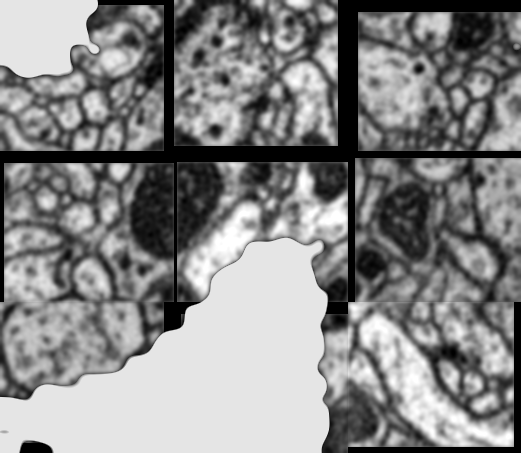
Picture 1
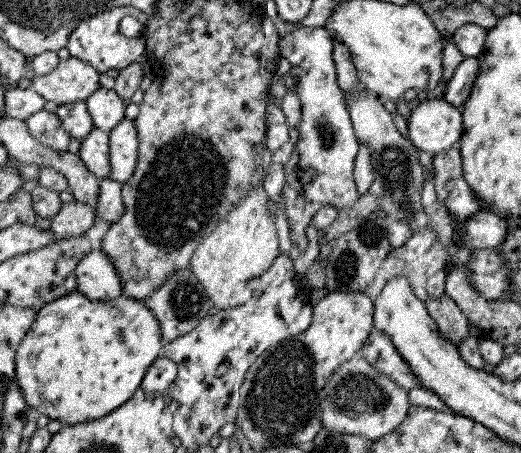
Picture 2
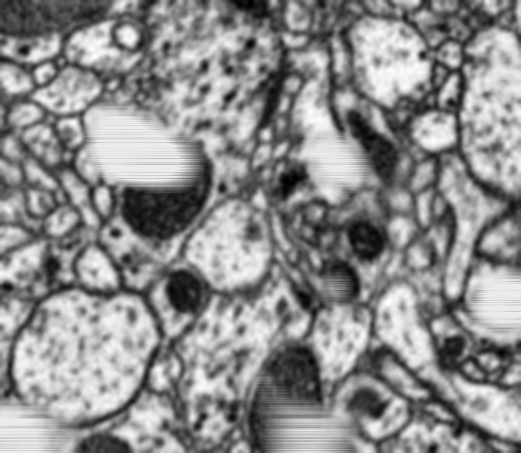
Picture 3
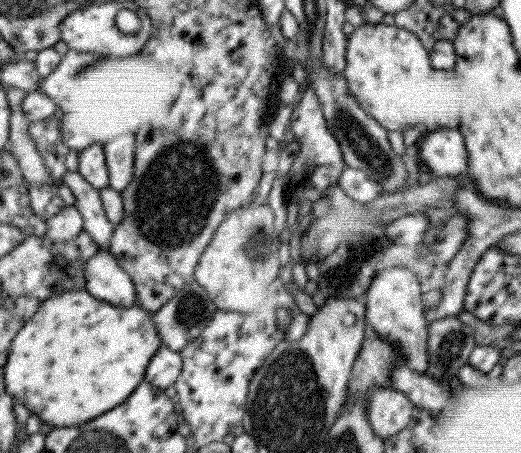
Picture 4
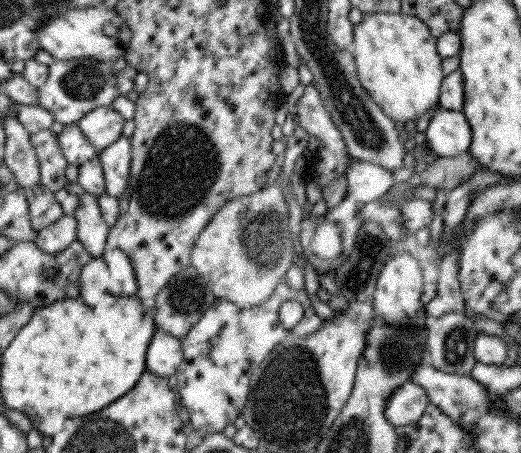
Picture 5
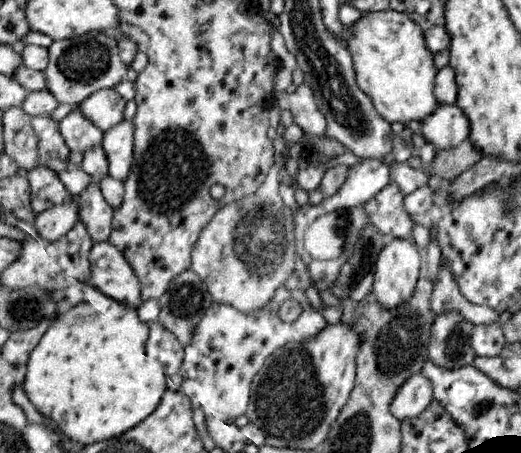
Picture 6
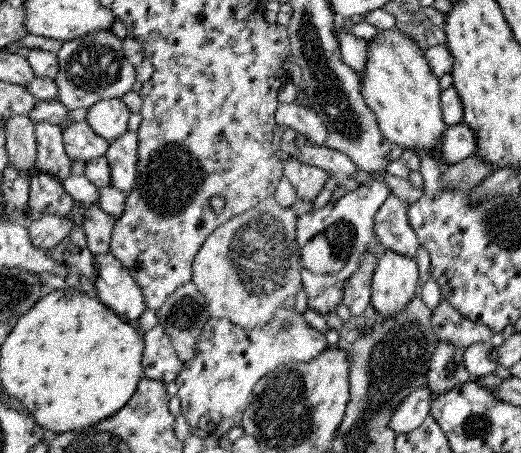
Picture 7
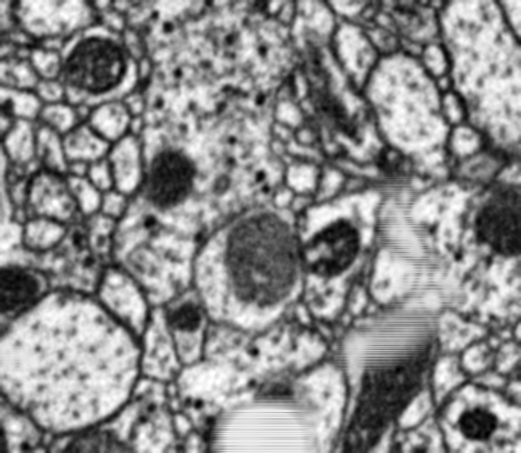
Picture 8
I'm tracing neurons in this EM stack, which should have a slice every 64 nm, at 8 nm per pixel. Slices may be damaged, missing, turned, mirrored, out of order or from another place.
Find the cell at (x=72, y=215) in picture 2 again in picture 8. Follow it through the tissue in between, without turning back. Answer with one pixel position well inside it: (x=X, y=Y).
(x=42, y=234)

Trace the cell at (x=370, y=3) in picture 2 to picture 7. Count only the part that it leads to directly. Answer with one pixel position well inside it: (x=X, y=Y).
(x=405, y=94)

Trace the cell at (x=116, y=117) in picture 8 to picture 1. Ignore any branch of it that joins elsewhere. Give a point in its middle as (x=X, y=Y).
(x=97, y=104)

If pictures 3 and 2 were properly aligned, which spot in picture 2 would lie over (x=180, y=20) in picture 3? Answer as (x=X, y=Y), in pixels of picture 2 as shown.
(x=178, y=8)

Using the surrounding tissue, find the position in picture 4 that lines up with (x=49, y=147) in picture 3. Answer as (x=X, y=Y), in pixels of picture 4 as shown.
(x=51, y=142)

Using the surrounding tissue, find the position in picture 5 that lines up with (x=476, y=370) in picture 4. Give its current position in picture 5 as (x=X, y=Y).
(x=487, y=362)

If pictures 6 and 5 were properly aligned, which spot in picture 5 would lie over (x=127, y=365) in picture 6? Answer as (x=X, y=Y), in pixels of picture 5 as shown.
(x=108, y=342)

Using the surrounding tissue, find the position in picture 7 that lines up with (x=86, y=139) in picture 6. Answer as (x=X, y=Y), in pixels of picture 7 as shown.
(x=89, y=147)

